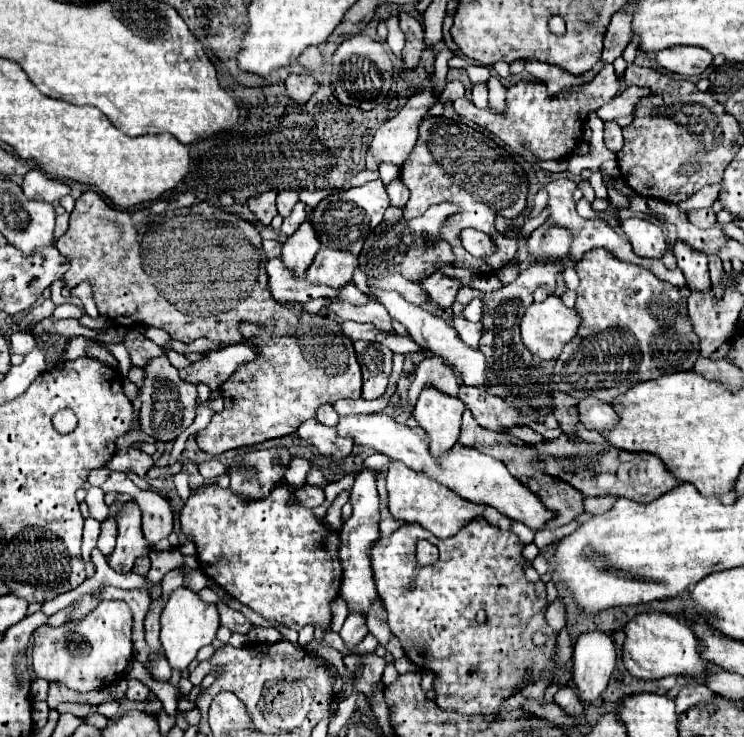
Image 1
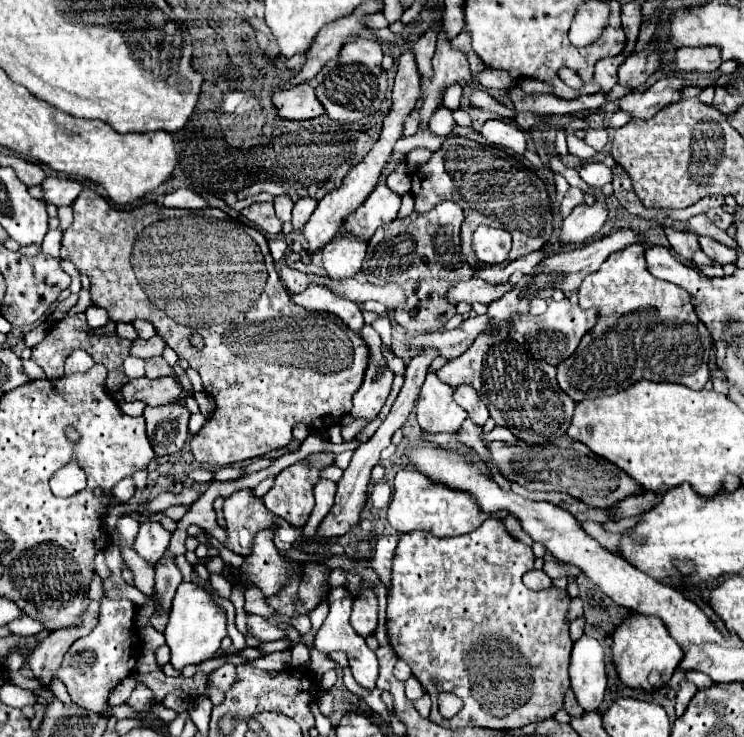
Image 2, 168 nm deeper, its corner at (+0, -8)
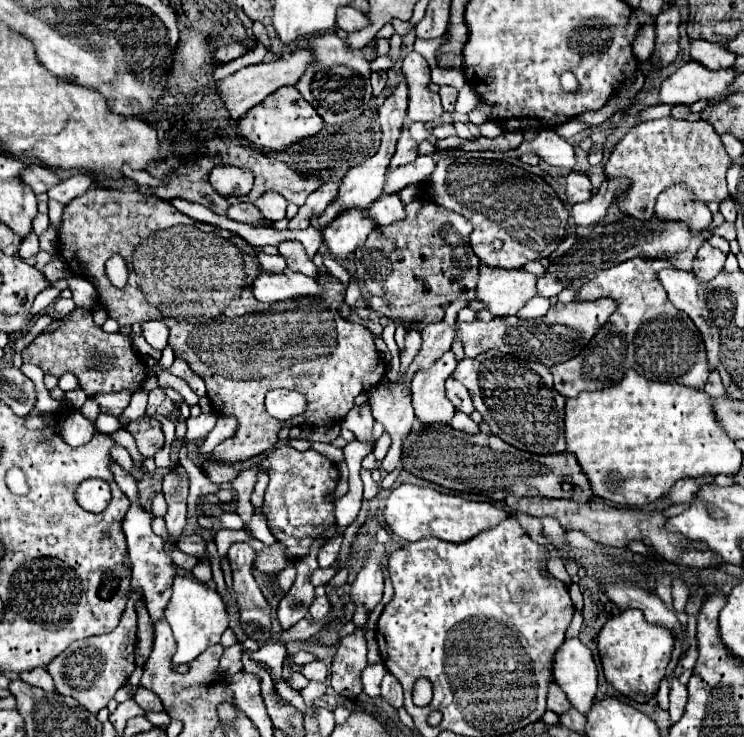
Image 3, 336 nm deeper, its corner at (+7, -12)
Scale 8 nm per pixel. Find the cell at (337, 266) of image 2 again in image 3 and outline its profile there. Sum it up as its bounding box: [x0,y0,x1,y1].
[325,208,377,258]

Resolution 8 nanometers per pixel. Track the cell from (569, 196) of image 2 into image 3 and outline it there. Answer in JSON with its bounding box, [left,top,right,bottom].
[567,172,591,202]

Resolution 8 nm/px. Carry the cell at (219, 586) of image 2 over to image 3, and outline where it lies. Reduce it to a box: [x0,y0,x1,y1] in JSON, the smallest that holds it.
[193,560,213,582]

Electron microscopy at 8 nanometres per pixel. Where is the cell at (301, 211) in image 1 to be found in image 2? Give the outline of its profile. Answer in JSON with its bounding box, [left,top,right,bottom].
[292,198,316,232]

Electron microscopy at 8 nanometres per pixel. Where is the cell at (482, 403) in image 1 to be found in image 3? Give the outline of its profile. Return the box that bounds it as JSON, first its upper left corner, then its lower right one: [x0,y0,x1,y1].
[447,376,475,414]

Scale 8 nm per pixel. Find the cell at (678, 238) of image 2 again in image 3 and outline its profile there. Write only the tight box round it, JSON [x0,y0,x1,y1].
[655,184,711,232]

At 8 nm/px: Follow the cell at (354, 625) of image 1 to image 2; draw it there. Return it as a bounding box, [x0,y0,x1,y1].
[350,582,378,638]

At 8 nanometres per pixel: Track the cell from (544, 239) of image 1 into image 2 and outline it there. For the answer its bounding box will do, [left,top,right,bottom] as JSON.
[560,202,608,244]

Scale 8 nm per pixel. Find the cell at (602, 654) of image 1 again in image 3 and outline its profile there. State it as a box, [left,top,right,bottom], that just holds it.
[551,638,597,714]

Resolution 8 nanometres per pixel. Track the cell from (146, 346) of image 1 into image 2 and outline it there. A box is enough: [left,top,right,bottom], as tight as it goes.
[144,356,174,378]

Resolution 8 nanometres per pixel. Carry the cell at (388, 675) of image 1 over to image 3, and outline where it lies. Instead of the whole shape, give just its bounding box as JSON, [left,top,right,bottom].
[311,567,336,586]

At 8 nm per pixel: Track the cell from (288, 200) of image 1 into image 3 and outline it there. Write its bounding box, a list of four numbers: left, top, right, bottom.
[253,190,287,222]

